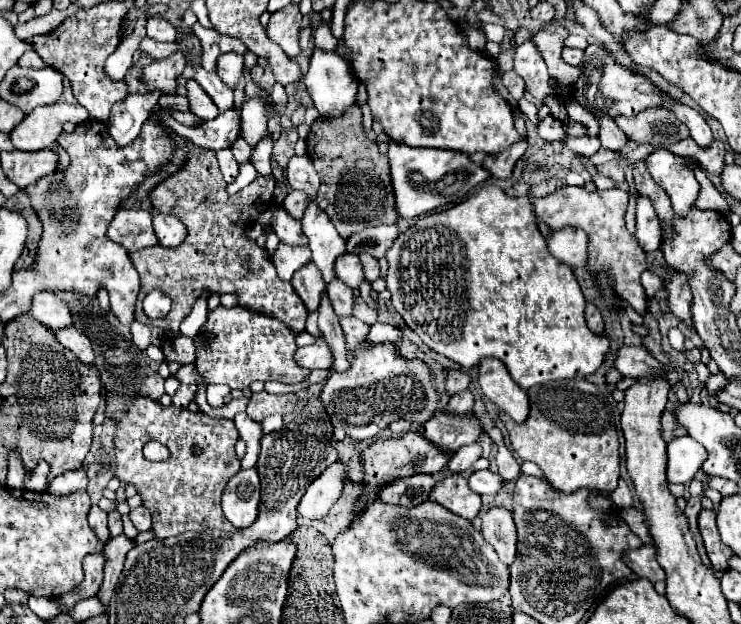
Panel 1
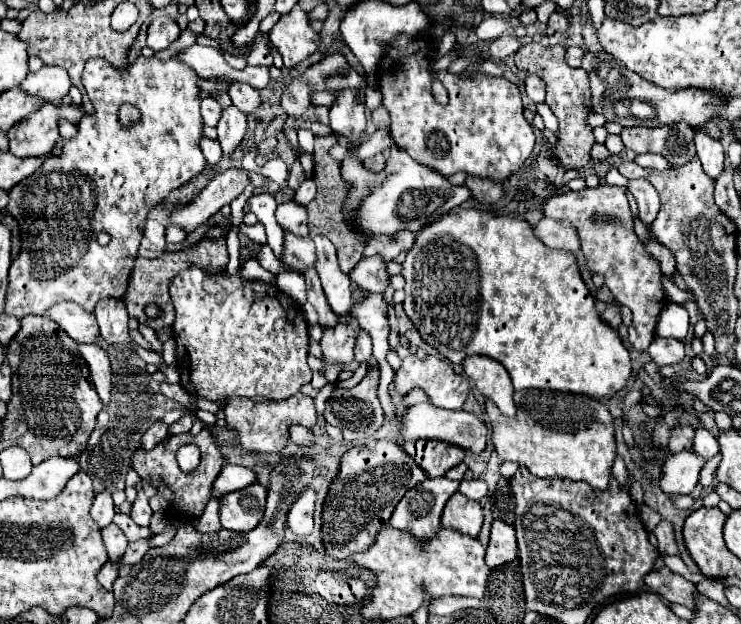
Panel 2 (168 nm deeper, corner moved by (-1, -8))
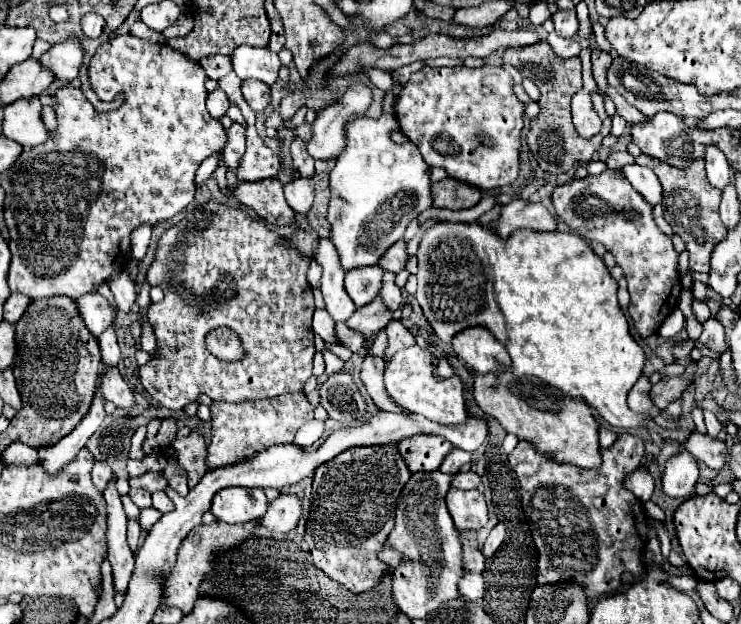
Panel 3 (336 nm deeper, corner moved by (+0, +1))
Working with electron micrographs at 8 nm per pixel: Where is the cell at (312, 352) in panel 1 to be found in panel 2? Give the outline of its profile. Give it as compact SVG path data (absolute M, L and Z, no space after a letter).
M350 317L348 323L338 323L336 327L324 329L324 337L320 341L324 363L344 363L350 365L354 361L354 345L358 337L360 323L356 317Z

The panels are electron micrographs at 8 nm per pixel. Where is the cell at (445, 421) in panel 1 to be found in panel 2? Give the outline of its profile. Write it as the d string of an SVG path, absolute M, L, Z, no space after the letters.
M408 441L404 451L418 463L418 467L428 473L430 479L442 477L448 469L464 459L464 451L456 445L444 445L444 441Z

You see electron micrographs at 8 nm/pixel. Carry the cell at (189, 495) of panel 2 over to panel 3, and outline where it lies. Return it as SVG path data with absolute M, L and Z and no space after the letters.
M191 430L189 436L173 440L169 448L171 448L171 452L173 452L177 464L187 470L189 488L195 488L197 482L199 482L199 480L203 478L203 474L207 472L207 466L205 466L207 444L205 444L203 436L201 436L197 430Z

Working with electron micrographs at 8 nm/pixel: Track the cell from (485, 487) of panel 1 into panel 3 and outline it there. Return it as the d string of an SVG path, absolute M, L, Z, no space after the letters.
M471 470L455 474L455 476L453 476L453 482L451 482L451 486L459 488L459 490L473 490L473 488L477 488L479 484L481 484L481 476L479 476L477 472L471 472Z

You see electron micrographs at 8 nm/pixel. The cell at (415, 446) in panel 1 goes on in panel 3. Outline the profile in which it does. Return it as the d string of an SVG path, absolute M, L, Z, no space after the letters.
M397 444L375 448L347 448L347 452L341 452L327 464L321 464L315 470L313 504L305 530L305 540L309 544L309 552L313 556L315 566L323 570L331 580L339 582L343 588L355 594L371 590L379 582L383 572L389 570L387 564L377 560L377 552L383 548L389 532L393 530L397 496L409 478L411 470L407 468L403 456L399 456Z

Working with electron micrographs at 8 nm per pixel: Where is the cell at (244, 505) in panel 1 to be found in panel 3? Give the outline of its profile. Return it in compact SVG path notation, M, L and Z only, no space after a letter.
M223 488L213 498L211 514L227 524L243 524L259 520L267 508L263 488Z

